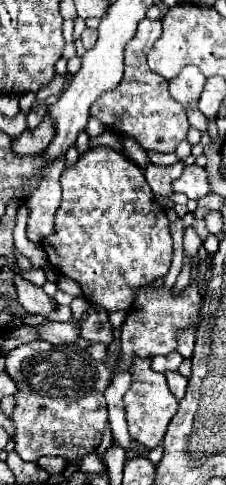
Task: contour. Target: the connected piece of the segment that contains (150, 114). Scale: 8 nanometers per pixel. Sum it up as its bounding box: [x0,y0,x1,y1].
[90,19,190,153]

